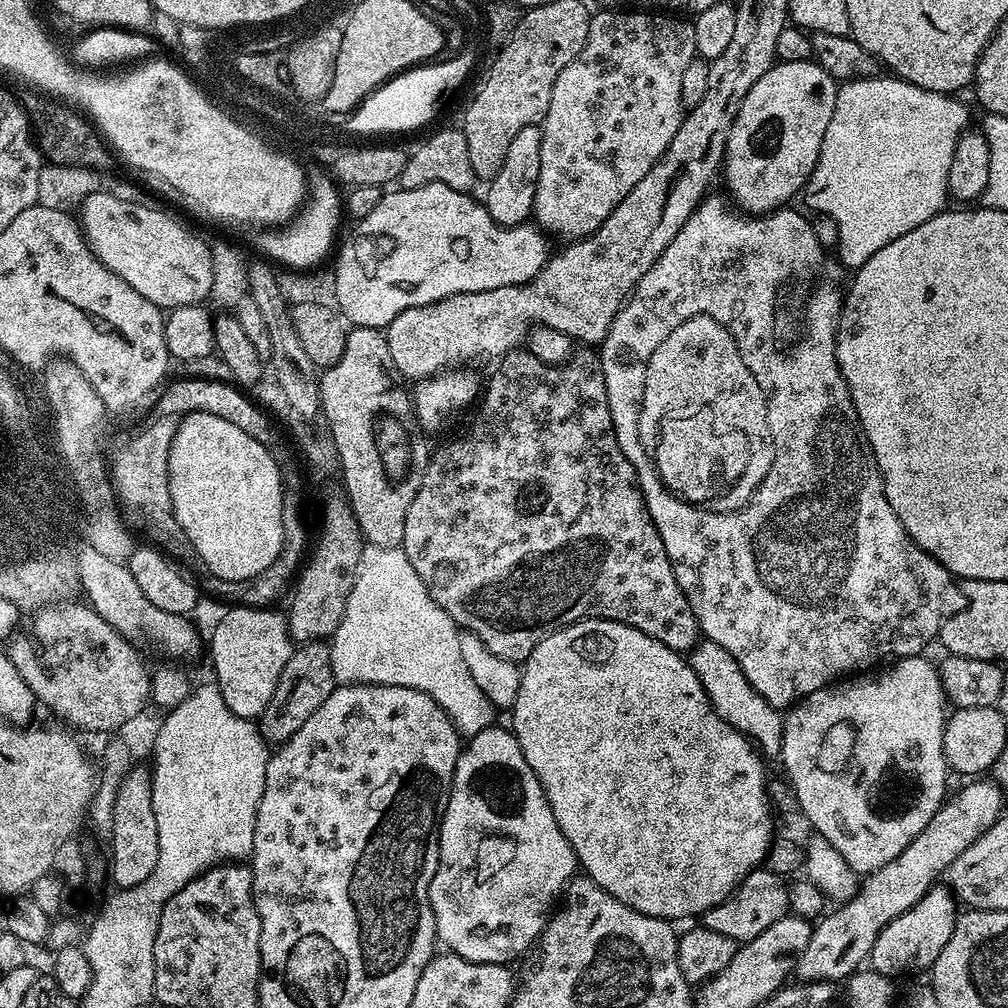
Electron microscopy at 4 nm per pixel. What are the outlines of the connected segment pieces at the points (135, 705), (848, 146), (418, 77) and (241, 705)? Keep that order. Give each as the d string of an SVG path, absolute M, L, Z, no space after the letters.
M52 603L42 608L31 618L32 632L36 637L17 635L9 639L6 651L10 662L18 666L18 674L26 678L37 701L44 704L56 716L61 716L69 729L81 728L84 732L112 732L123 724L128 724L144 707L149 707L152 681L150 668L140 661L136 648L129 637L110 627L87 603Z
M891 74L850 80L839 85L834 102L834 114L830 118L830 126L826 126L826 134L822 138L820 157L806 185L806 196L808 192L808 204L814 211L829 216L836 223L837 254L835 253L835 255L845 269L861 268L867 260L874 258L874 254L878 254L878 250L882 250L882 246L890 246L890 242L894 242L894 238L902 238L902 234L910 234L910 230L922 226L922 222L926 222L945 211L947 204L944 203L949 203L950 200L948 195L948 171L950 170L950 162L954 158L954 146L958 142L961 132L968 127L968 108L960 101L960 98L952 94L931 92L925 88L919 88Z
M470 44L459 49L454 57L442 62L430 62L407 69L368 94L369 102L364 112L352 120L356 128L348 132L352 136L386 134L388 132L410 132L422 127L434 114L438 102L446 92L458 87L473 68L477 52Z
M232 606L228 613L212 628L212 641L207 641L206 652L212 655L212 672L214 683L220 689L226 706L238 718L255 721L266 710L270 698L274 694L274 686L278 686L278 678L282 678L282 666L292 656L294 641L288 633L288 622L283 611L272 612L271 607Z

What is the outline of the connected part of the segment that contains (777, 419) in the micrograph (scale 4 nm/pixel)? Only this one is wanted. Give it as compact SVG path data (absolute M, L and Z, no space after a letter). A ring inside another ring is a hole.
M705 195L699 206L690 214L690 218L686 218L682 230L678 230L678 234L674 234L674 242L670 242L670 246L666 246L666 250L662 250L658 262L654 262L654 266L650 266L650 270L646 270L646 274L642 274L642 278L636 283L636 289L621 306L620 313L614 318L606 338L599 345L598 355L602 362L602 378L606 378L606 402L610 410L610 422L614 426L614 434L618 438L618 446L630 462L630 466L634 466L636 482L640 485L640 495L644 497L645 509L649 512L649 517L662 538L662 546L666 546L666 554L672 563L674 578L678 578L678 586L682 590L682 594L686 594L686 598L690 602L690 610L694 610L694 618L700 623L701 633L707 639L718 642L718 646L722 646L722 650L727 650L730 653L730 658L734 658L734 662L738 662L738 666L742 668L742 674L746 674L746 682L750 682L750 686L754 686L754 690L758 690L758 694L762 694L762 698L766 698L766 702L770 702L770 706L787 710L803 700L805 696L814 694L814 690L826 688L829 684L837 683L841 678L848 678L853 674L875 669L893 658L921 655L925 651L924 647L931 640L933 643L940 635L942 623L940 611L944 608L944 591L948 588L950 574L934 557L923 552L912 541L910 534L906 534L898 514L894 514L894 510L884 493L884 483L880 477L876 460L872 456L872 448L868 445L868 440L864 436L856 407L852 401L852 395L842 378L836 357L836 328L840 325L842 288L832 288L822 298L816 296L810 302L812 304L810 306L810 320L808 320L810 334L806 336L804 344L800 342L790 352L782 350L782 348L772 348L772 298L774 298L774 290L776 290L778 282L782 282L786 276L796 274L800 270L806 270L814 262L818 262L818 246L826 246L825 241L819 235L816 235L811 222L802 213L795 212L792 206L785 206L776 209L774 212L763 214L745 214L733 207L723 195L721 195L722 197L712 195ZM668 312L672 312L672 320L676 320L676 316L686 316L690 319L698 315L708 315L715 322L724 326L733 336L743 362L746 362L746 366L756 375L767 396L773 462L764 480L757 486L751 500L736 511L708 511L703 506L690 504L677 497L674 492L668 491L656 470L650 452L644 448L639 440L639 414L640 404L643 402L646 370L651 367L656 351L663 347L670 335L668 324L672 324L672 320L668 320Z

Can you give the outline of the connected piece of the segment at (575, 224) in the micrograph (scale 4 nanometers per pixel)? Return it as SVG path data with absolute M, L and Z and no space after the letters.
M600 10L593 15L586 38L586 46L582 46L578 58L574 58L574 62L570 62L570 66L566 66L566 70L562 70L562 74L558 74L558 82L554 82L554 94L550 94L550 106L542 121L540 129L542 134L542 170L538 170L538 190L532 211L535 223L545 233L551 234L553 237L556 235L558 239L564 240L560 242L582 240L594 230L598 230L602 226L602 222L606 222L606 218L610 218L614 206L618 206L618 202L622 202L622 198L626 198L626 194L630 194L630 190L634 190L634 186L638 186L638 182L642 182L642 178L646 178L646 174L650 174L650 170L660 161L660 155L666 150L666 146L670 146L674 134L678 134L678 126L684 108L682 73L686 71L686 66L690 66L692 60L697 59L692 24L689 21L684 21L687 19L677 18L672 14L652 15L647 11L644 11L645 13L624 11Z

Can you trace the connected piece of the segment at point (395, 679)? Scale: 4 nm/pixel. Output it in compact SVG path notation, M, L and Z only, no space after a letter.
M365 543L358 570L354 578L354 586L346 598L346 610L342 614L342 622L338 622L338 630L330 638L330 666L337 685L345 684L385 684L386 686L406 686L414 690L422 690L446 710L450 722L461 737L471 738L482 734L482 730L493 727L497 723L498 709L482 694L470 678L470 670L466 670L466 662L462 662L462 653L458 647L461 629L430 598L422 578L418 578L418 570L410 566L410 558L406 558L403 547L383 548Z

